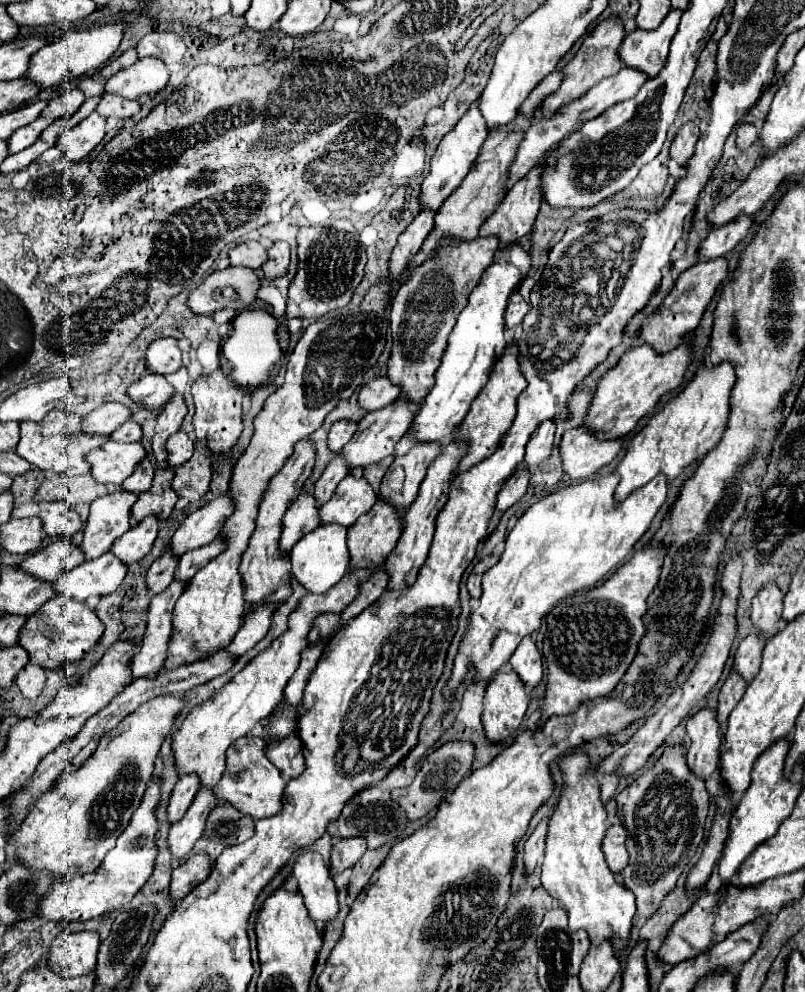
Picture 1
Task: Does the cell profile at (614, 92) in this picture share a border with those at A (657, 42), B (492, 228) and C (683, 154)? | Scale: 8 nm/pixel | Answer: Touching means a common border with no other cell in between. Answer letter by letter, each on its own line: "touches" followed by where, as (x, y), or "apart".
A: touches (636, 70)
B: touches (523, 177)
C: apart

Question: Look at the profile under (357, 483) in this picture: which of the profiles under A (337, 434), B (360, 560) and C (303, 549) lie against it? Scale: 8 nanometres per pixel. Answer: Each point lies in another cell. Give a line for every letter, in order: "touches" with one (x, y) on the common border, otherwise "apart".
A: apart
B: touches (363, 514)
C: touches (335, 523)

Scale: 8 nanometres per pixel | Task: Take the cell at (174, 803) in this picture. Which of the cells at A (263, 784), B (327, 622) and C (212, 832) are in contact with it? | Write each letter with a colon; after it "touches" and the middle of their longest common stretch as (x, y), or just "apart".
A: touches (225, 757)
B: touches (313, 620)
C: apart

